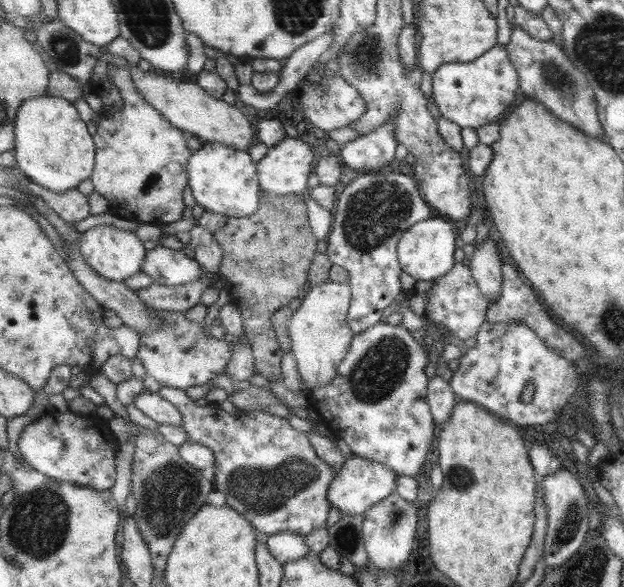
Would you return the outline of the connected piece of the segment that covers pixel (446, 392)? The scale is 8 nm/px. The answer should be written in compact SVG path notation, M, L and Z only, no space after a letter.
M442 376L429 379L427 400L431 404L435 424L441 427L451 418L454 408L460 401L458 395L453 392L450 381L444 381Z

